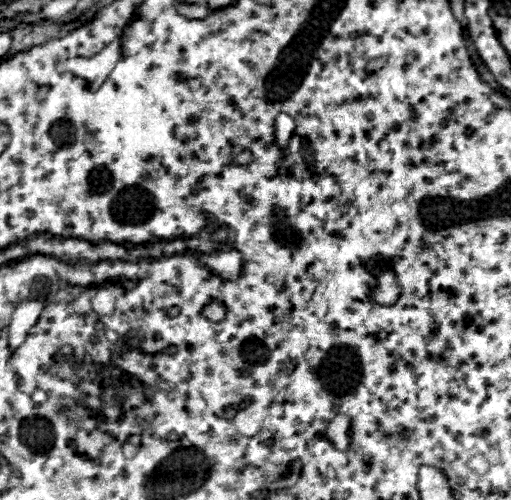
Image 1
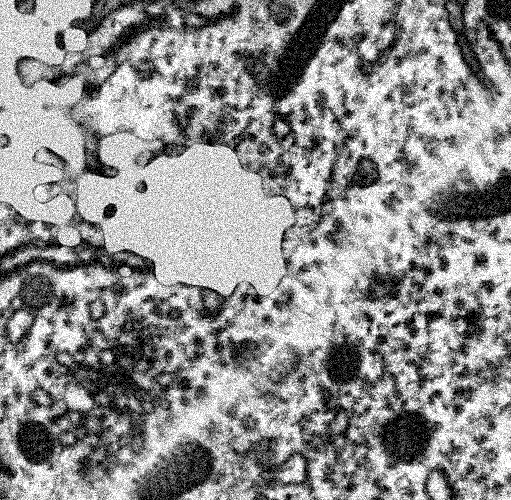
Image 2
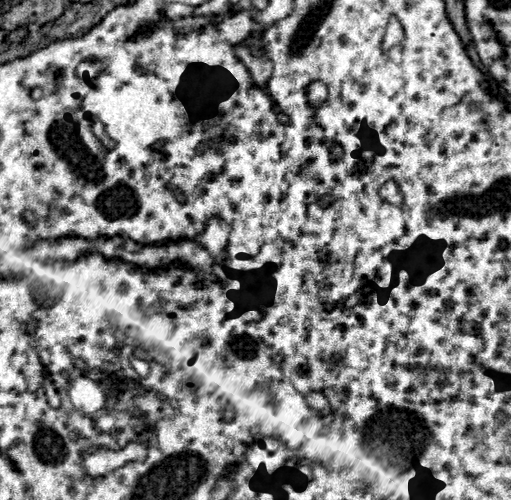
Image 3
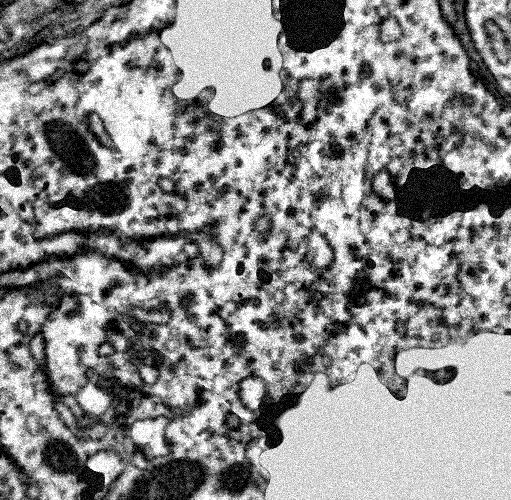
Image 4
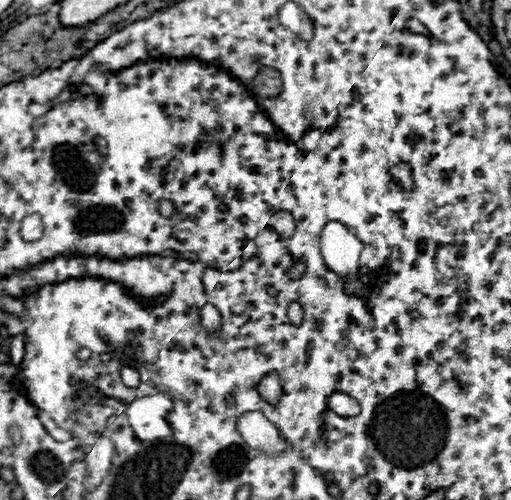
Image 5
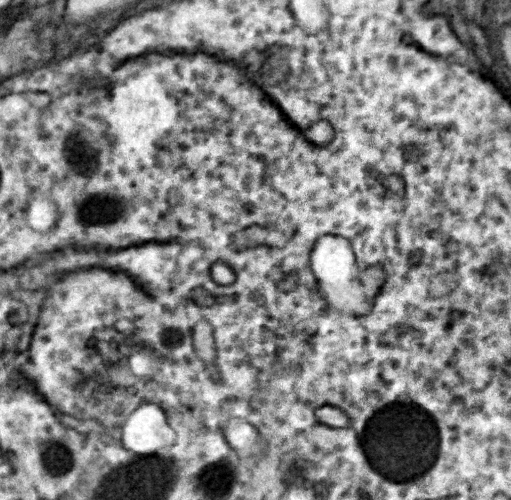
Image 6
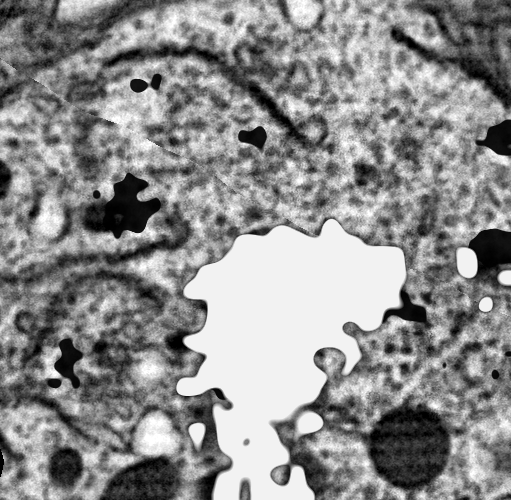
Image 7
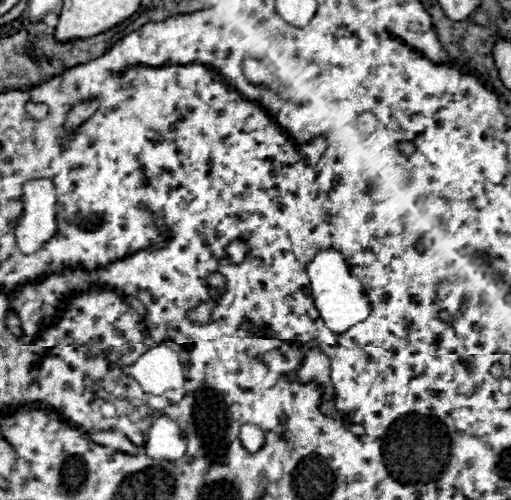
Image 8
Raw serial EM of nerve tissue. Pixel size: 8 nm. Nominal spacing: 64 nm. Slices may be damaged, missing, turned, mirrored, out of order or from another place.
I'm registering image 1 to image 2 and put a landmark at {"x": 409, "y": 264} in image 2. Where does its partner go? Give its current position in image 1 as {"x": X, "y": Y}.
{"x": 405, "y": 268}

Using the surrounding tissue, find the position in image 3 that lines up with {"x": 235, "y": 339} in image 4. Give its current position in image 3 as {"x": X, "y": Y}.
{"x": 240, "y": 344}

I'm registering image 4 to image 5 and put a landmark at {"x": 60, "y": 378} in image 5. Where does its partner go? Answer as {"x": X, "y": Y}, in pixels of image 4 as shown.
{"x": 79, "y": 374}

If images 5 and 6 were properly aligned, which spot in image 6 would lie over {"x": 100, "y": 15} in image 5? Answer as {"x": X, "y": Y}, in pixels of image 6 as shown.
{"x": 108, "y": 3}

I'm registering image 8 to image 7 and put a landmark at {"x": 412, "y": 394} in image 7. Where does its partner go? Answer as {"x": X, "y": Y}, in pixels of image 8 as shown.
{"x": 420, "y": 397}

